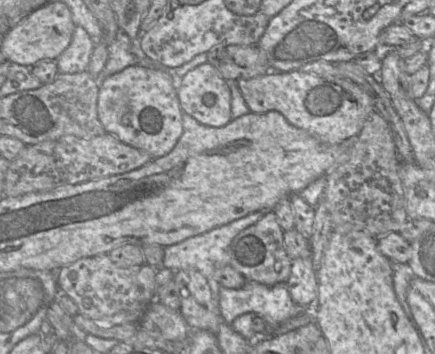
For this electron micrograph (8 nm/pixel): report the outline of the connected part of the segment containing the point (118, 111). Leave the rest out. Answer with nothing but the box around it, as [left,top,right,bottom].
[97,64,183,158]

